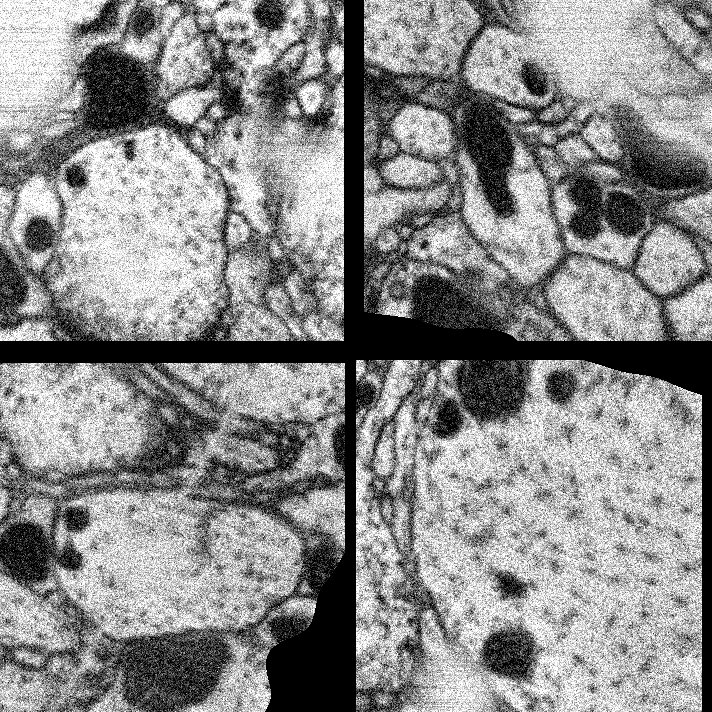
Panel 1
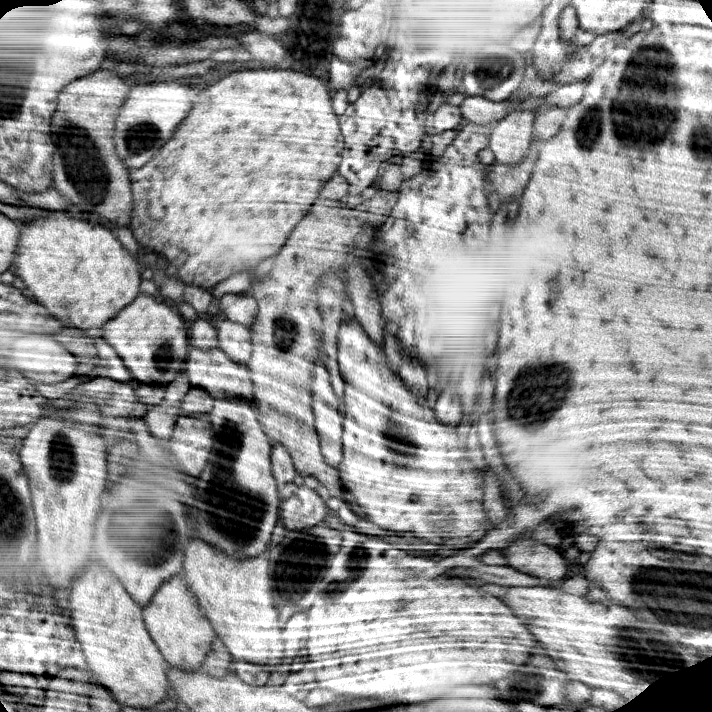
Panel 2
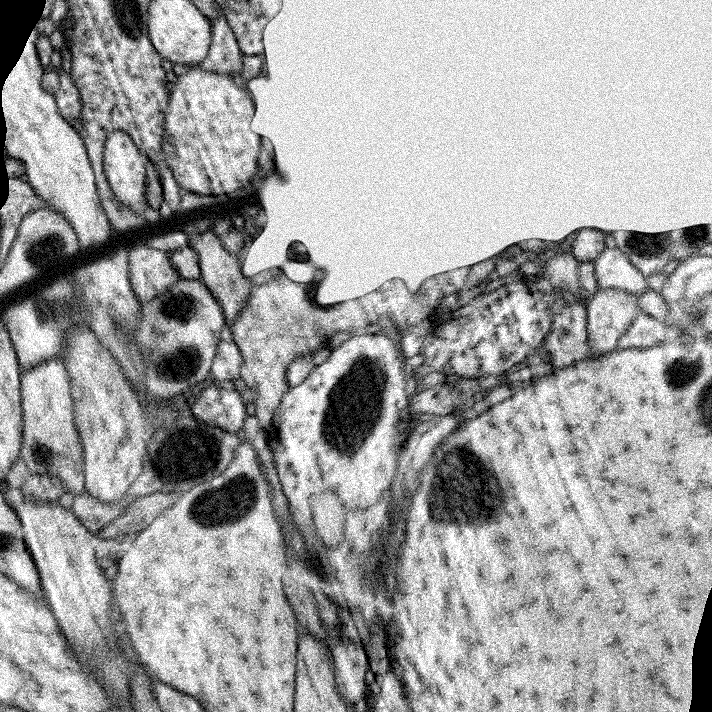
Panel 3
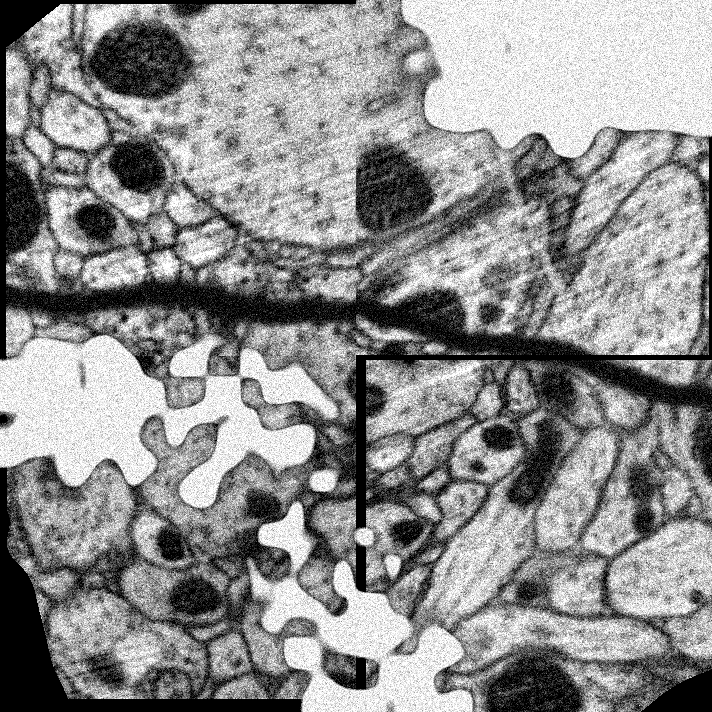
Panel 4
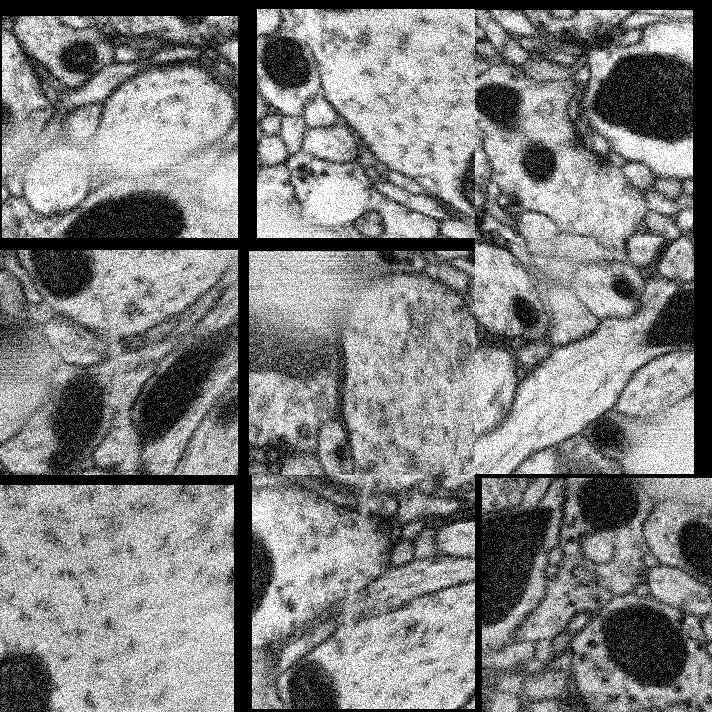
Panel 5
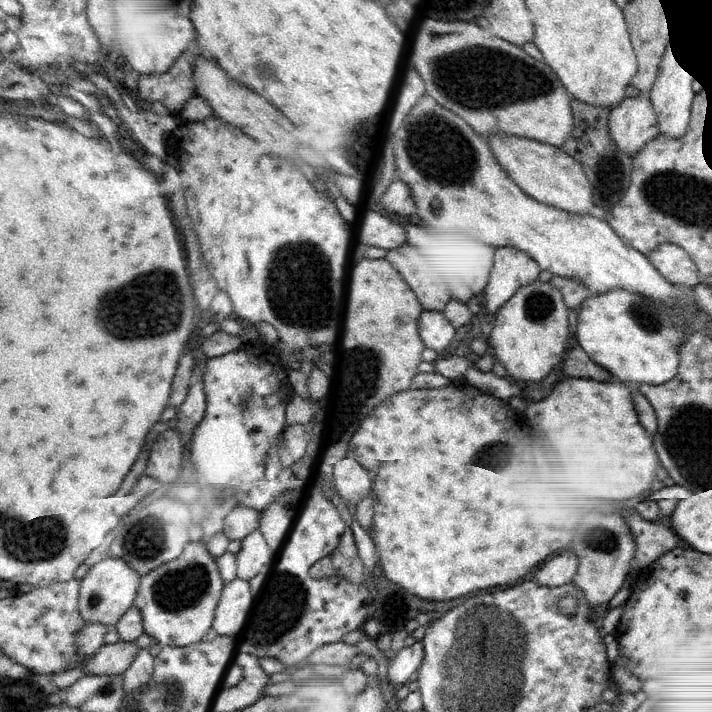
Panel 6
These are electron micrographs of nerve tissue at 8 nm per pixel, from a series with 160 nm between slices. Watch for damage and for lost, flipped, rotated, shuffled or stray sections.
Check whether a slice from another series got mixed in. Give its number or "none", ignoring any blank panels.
none

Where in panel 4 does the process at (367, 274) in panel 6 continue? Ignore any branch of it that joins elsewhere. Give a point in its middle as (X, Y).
(371, 397)

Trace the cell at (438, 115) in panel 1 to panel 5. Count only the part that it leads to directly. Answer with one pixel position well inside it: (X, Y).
(483, 393)

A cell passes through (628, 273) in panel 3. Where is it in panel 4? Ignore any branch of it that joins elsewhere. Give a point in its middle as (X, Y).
(165, 266)

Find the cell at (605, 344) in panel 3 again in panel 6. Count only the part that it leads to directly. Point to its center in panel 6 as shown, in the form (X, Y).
(164, 465)

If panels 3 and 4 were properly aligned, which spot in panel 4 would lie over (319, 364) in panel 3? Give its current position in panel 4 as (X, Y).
(408, 349)

